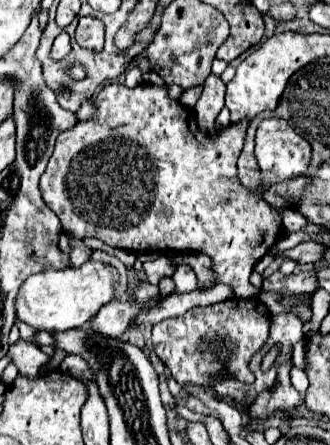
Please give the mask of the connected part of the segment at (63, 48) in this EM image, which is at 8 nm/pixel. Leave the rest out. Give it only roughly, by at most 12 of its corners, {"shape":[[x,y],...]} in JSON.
{"shape":[[66,32],[54,40],[52,58],[62,60],[70,52]]}

